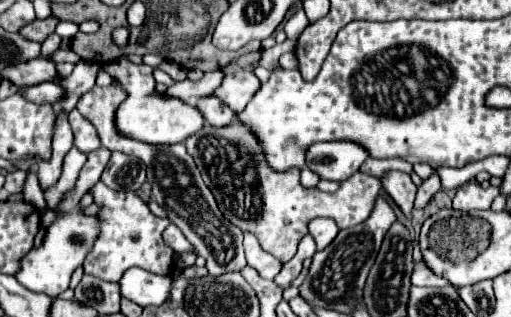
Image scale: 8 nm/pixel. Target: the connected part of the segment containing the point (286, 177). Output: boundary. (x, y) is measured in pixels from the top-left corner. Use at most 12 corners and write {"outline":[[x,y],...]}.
{"outline":[[234,118],[184,144],[224,218],[288,262],[312,218],[370,216],[380,178],[334,194],[272,172]]}

